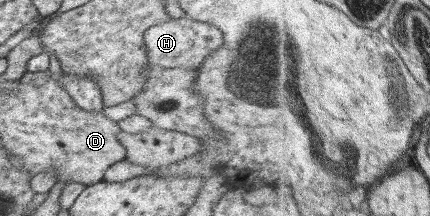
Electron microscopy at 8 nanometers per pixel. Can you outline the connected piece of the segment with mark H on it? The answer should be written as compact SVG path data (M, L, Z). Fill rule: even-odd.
M170 17L162 23L156 23L143 33L147 63L164 69L171 67L197 69L203 59L222 45L222 34L210 23L196 22L188 17Z

